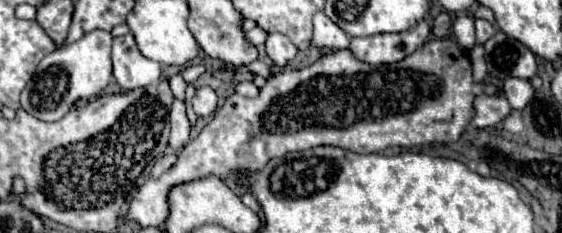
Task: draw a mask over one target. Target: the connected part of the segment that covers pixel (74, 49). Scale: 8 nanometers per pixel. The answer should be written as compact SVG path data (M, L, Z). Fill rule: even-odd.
M94 29L70 45L56 47L50 55L46 55L38 63L34 77L24 87L20 99L22 109L40 121L52 123L62 119L76 101L96 97L112 77L110 47L112 47L112 35L102 29Z

